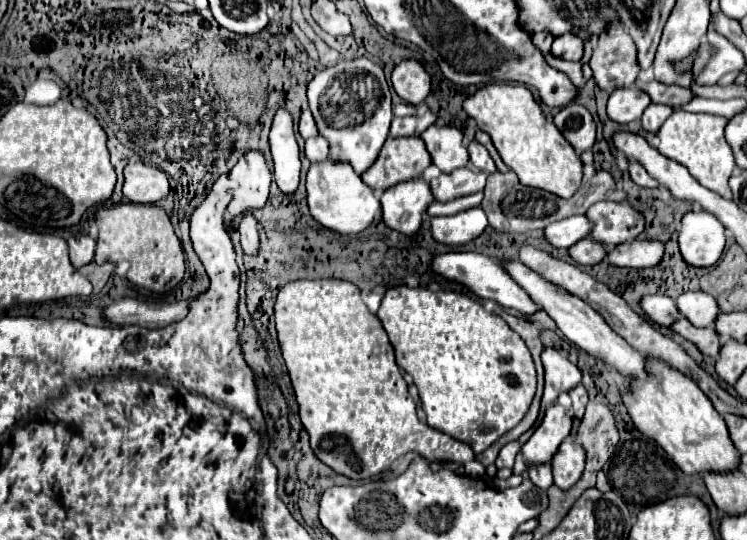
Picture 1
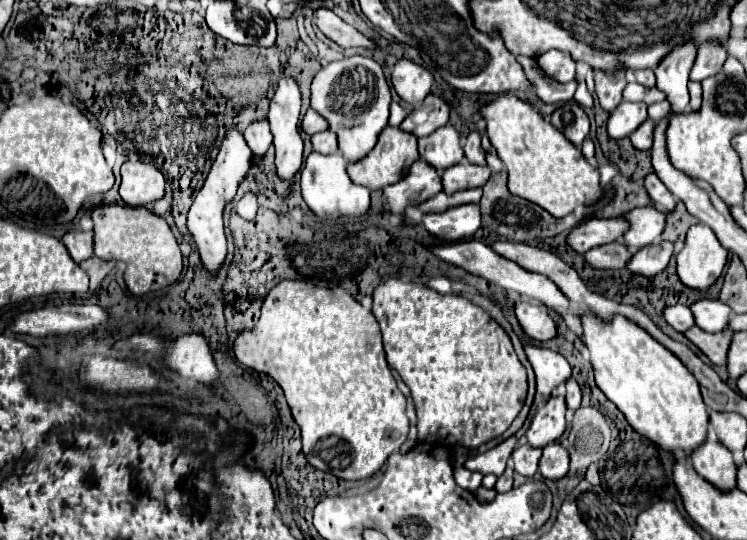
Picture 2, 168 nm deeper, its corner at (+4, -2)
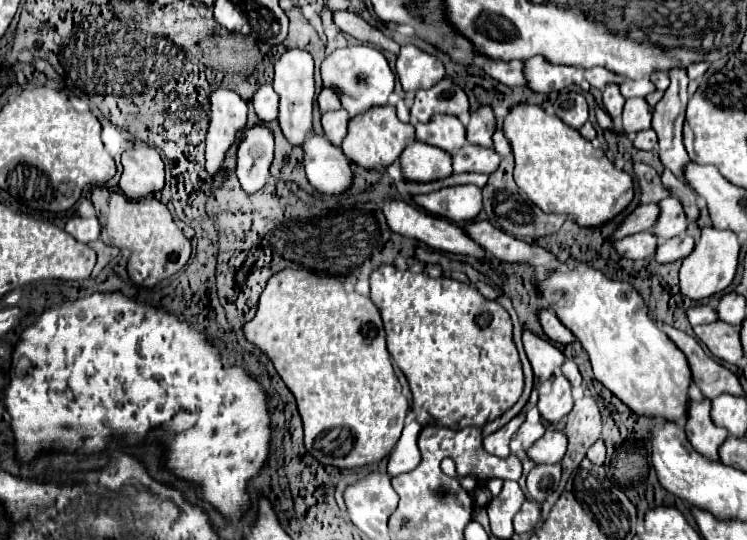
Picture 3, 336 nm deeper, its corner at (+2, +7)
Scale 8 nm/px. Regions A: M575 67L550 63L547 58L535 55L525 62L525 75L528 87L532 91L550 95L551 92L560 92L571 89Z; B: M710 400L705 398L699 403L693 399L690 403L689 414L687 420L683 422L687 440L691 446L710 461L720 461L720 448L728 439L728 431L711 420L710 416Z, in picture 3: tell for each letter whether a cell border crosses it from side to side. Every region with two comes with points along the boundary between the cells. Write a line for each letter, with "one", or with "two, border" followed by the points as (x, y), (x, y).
A: one
B: one

